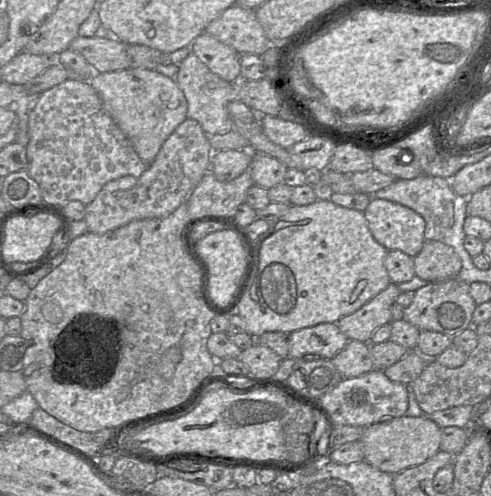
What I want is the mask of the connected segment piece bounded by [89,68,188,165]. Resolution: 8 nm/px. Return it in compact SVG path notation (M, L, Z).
M129 68L94 73L89 79L103 107L132 144L138 156L151 165L162 144L187 118L187 100L176 81L155 70Z

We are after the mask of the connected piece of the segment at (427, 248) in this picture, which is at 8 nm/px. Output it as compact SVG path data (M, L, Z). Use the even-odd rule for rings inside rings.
M426 240L413 259L415 274L427 282L456 278L462 268L462 260L454 248L436 240Z

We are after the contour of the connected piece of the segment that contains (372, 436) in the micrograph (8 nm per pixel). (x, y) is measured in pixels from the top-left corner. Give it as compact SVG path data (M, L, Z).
M404 415L366 426L360 441L364 446L365 461L381 471L395 475L434 456L440 450L441 437L441 428L430 418L424 415Z

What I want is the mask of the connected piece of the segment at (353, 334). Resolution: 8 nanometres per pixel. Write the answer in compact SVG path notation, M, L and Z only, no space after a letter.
M395 283L364 304L354 313L341 318L337 325L349 340L370 343L374 332L386 323L391 323L392 306L402 291Z

